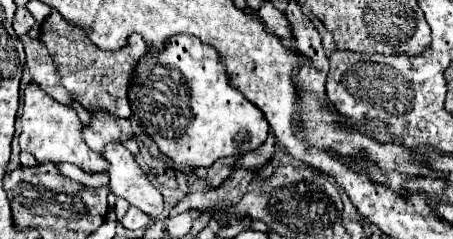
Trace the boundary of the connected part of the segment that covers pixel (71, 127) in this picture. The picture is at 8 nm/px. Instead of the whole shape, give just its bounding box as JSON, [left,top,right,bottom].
[20,84,110,174]

